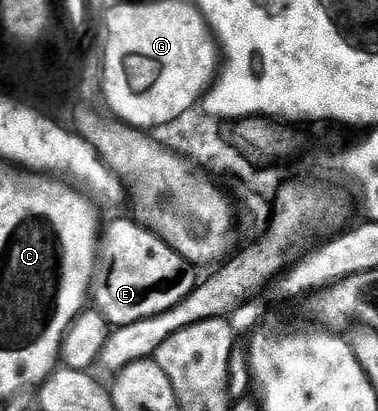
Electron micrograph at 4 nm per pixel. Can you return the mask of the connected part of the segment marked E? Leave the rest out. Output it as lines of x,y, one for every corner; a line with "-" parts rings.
114,221
110,226
103,228
100,233
100,240
98,243
98,257
94,261
94,280
92,282
92,305
99,313
104,315
104,319
109,321
111,326
117,327
120,325
127,325
128,323
136,323
140,319
148,319
152,315
160,315
164,311
168,311
172,307
176,307
181,303
187,295
192,292
195,285
198,284
200,277
196,275
195,266
191,262
186,261
183,257
174,250
168,243
164,243
159,237
153,233
145,225
134,221

